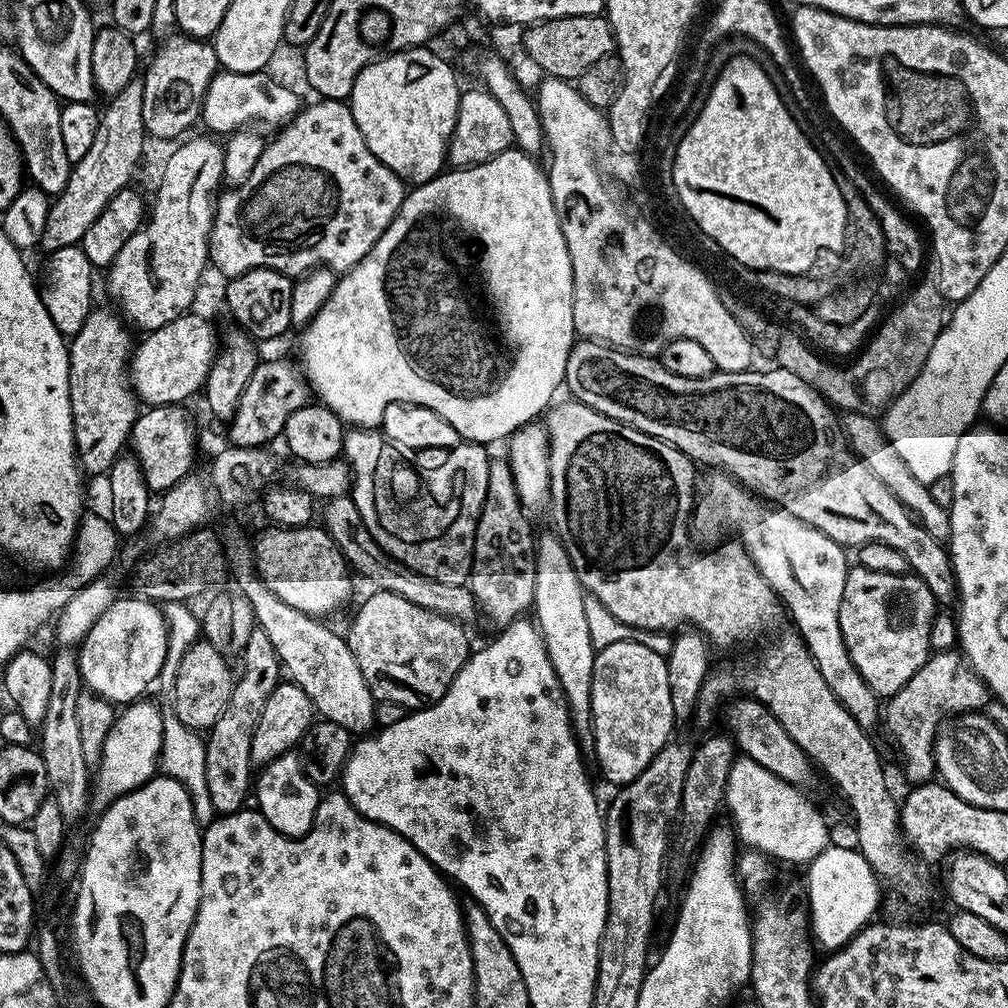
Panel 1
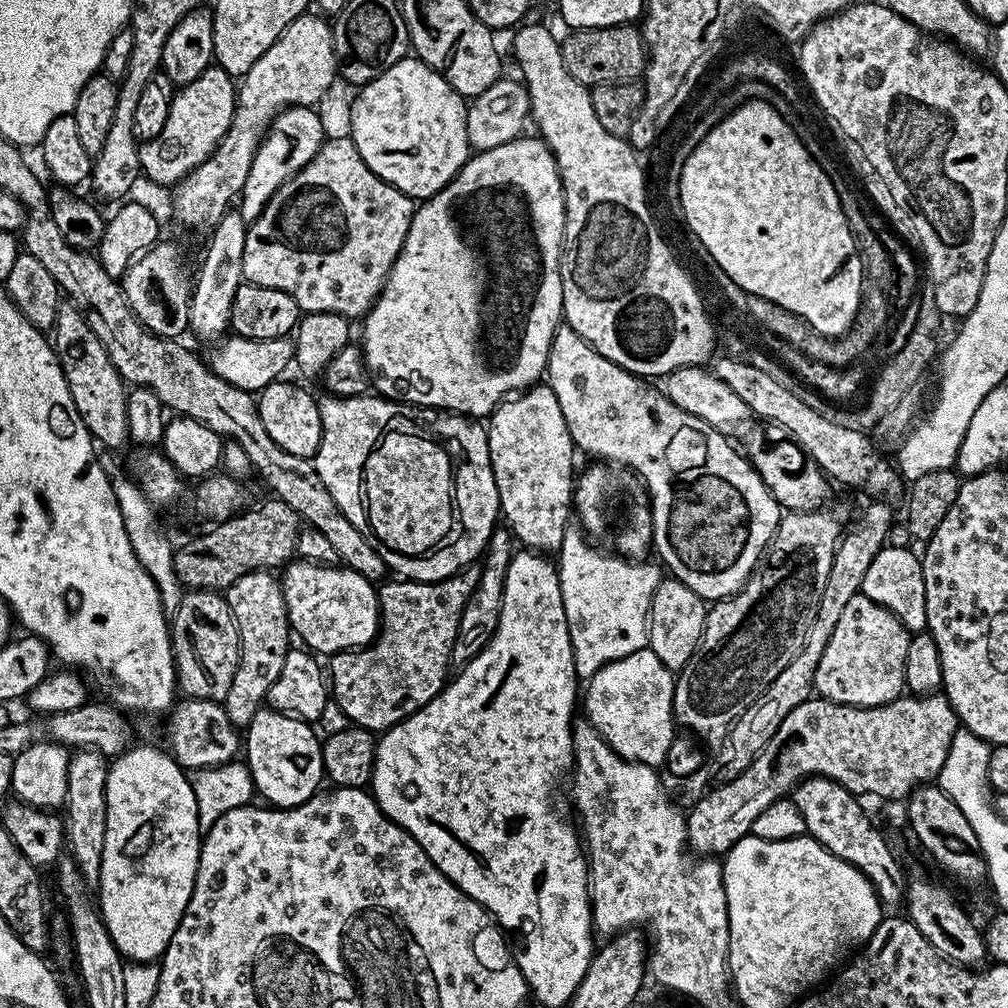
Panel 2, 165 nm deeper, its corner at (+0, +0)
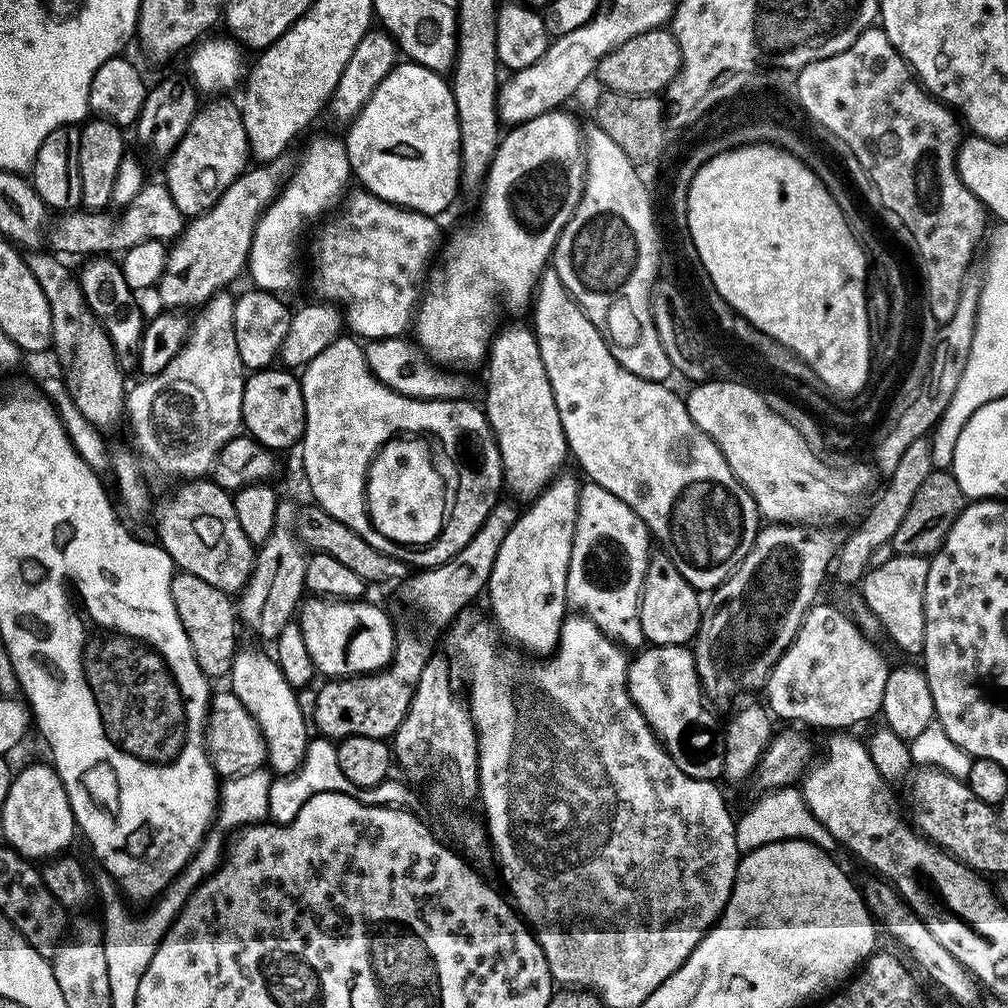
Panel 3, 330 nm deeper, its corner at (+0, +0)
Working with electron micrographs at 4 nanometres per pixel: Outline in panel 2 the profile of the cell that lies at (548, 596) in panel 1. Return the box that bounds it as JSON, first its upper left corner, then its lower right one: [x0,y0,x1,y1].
[487,386,574,554]

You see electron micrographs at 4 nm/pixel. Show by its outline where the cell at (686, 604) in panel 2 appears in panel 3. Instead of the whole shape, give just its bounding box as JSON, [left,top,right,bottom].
[640,554,701,646]

